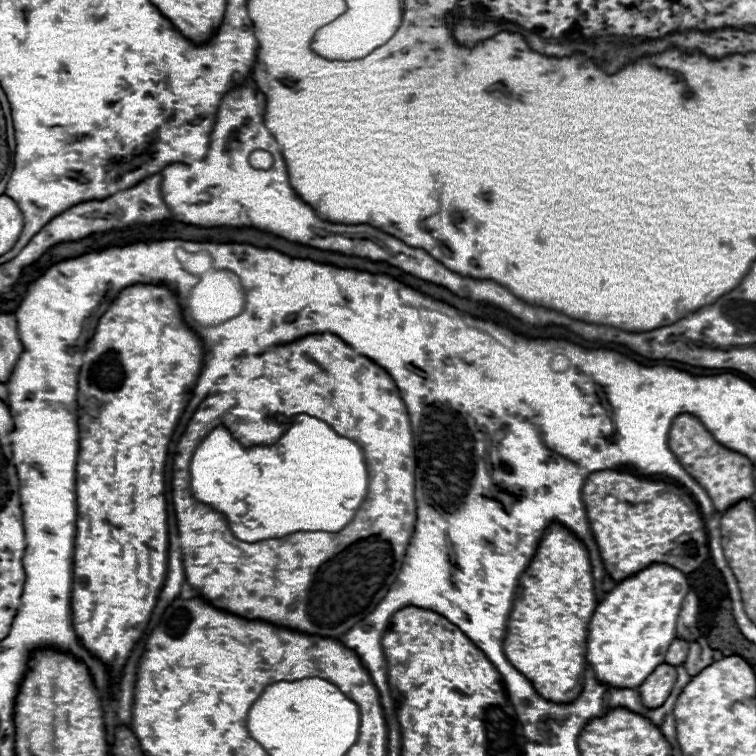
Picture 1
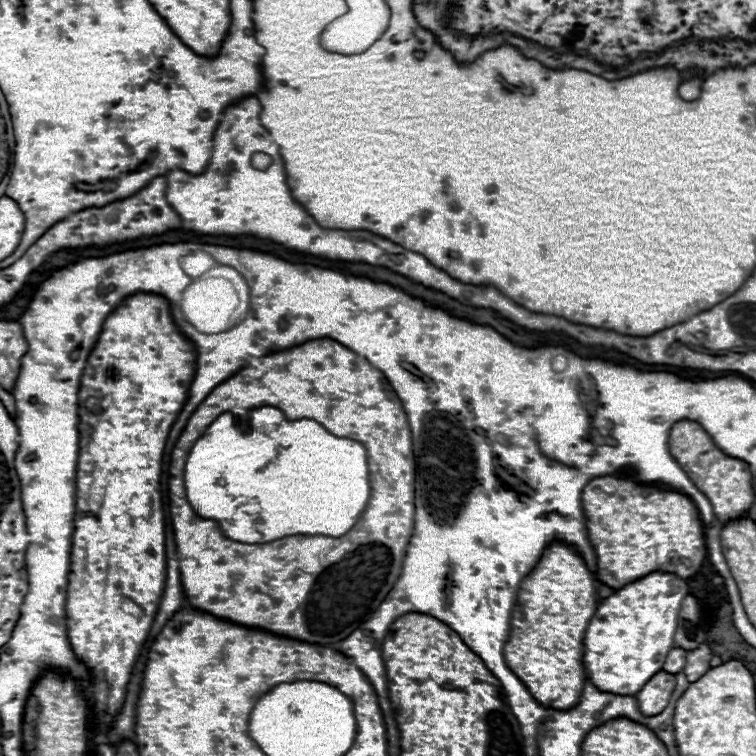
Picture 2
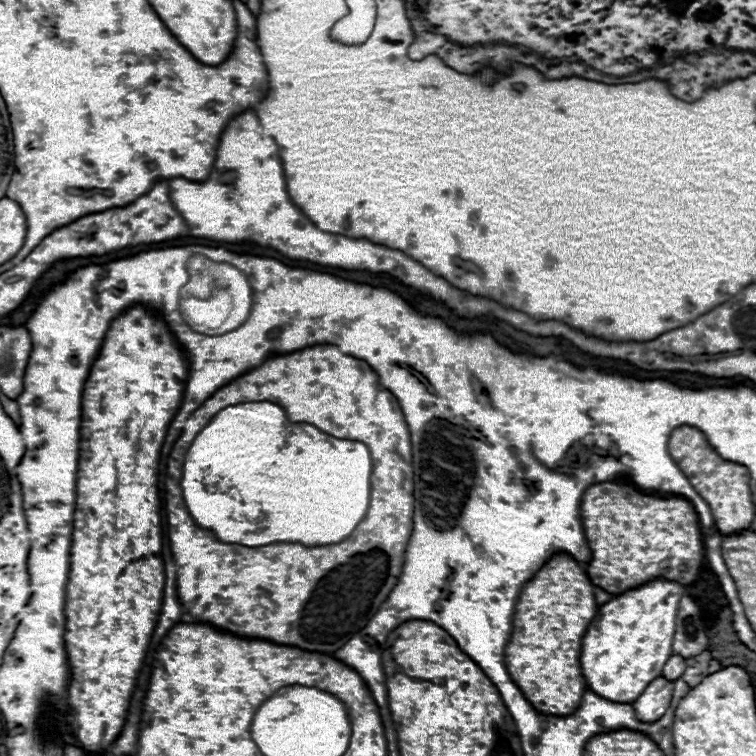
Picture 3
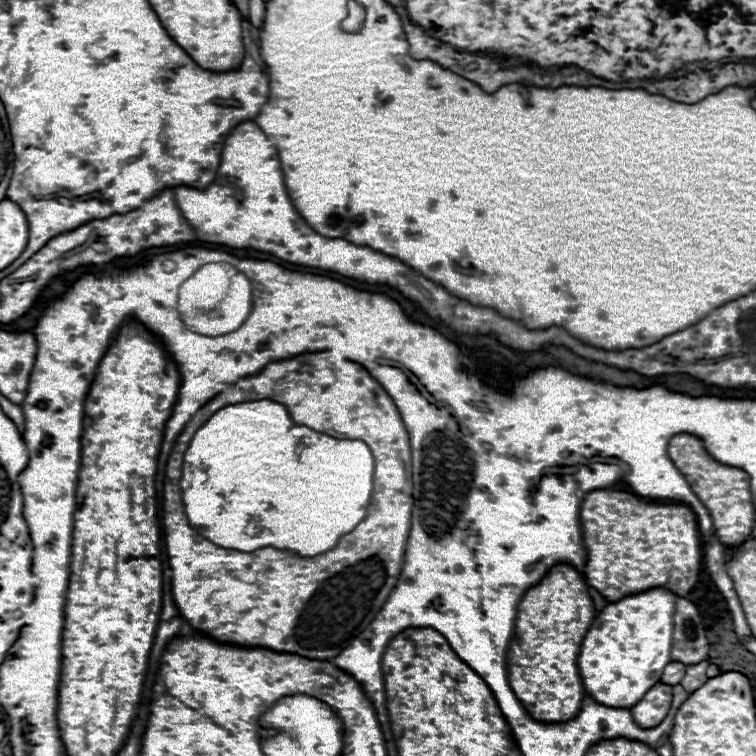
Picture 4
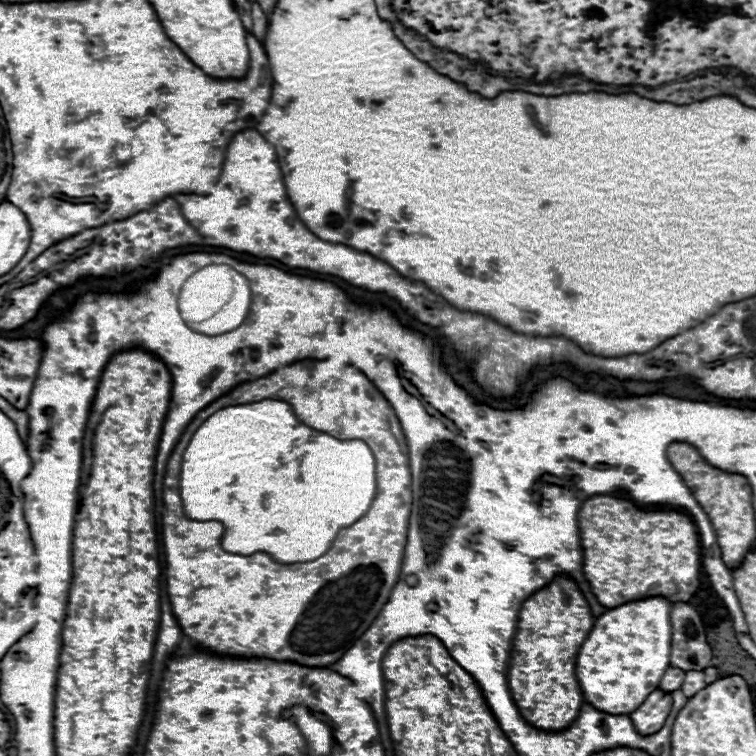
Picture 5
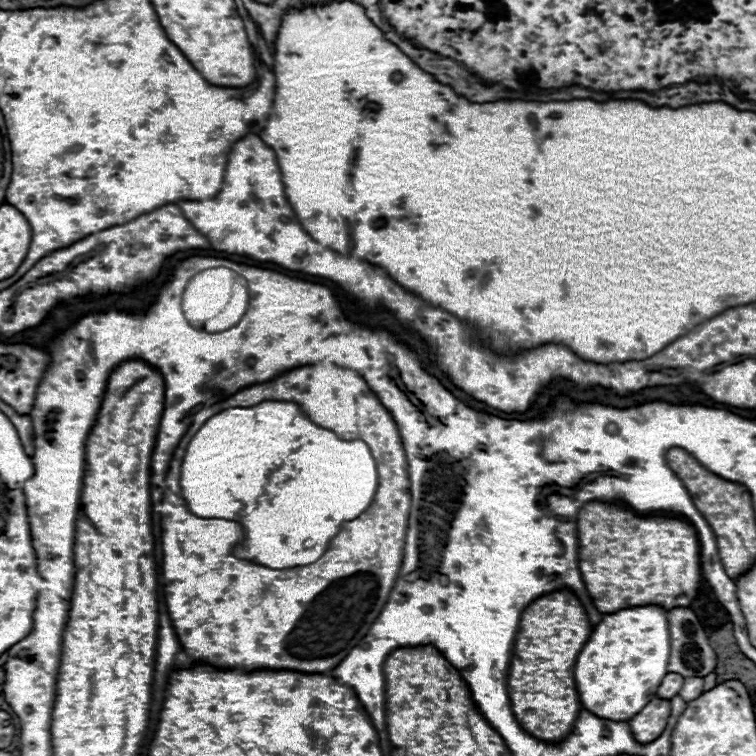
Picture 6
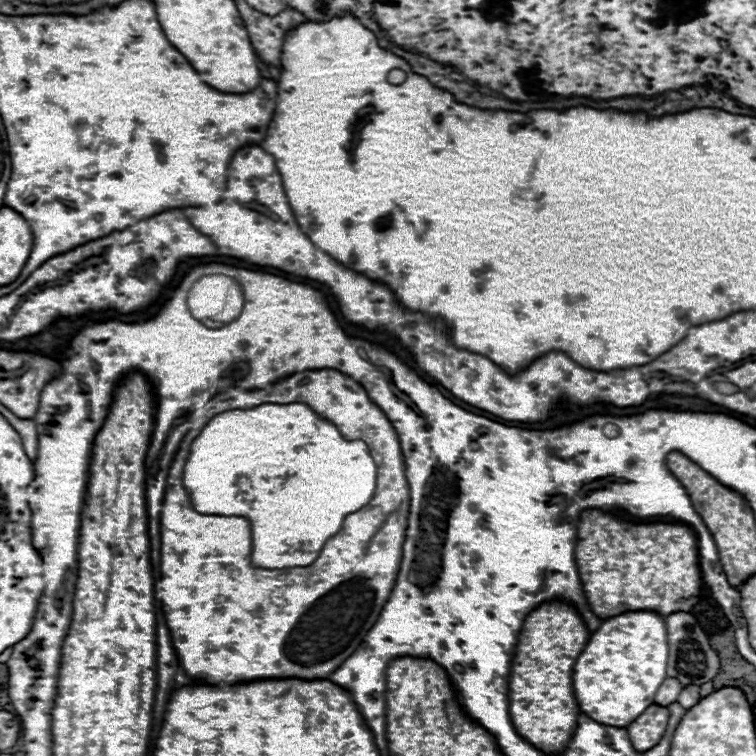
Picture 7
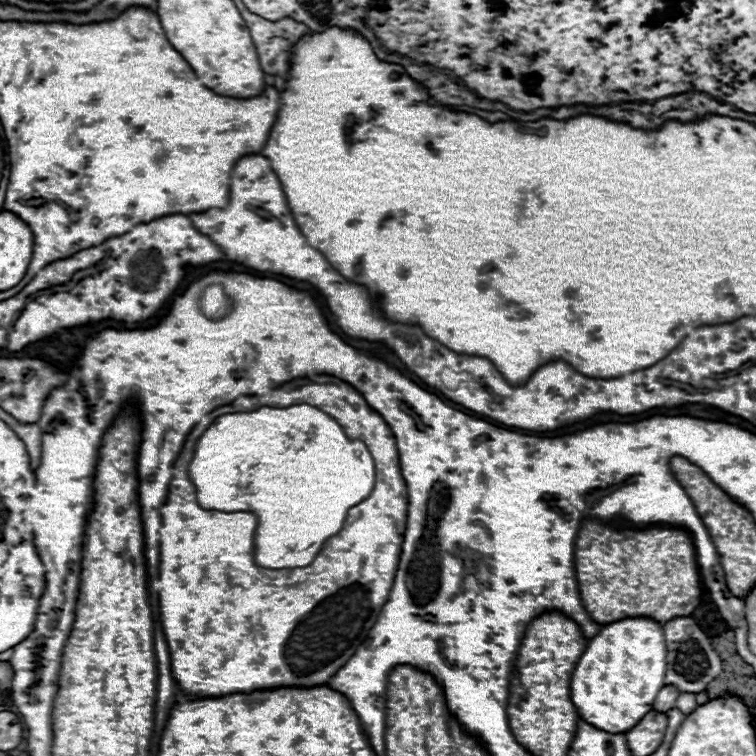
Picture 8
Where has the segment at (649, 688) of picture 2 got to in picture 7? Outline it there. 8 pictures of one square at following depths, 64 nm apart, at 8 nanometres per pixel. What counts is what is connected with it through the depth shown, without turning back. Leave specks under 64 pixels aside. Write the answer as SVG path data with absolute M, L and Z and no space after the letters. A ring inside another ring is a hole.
M652 704L652 708L648 708L648 712L644 712L644 716L636 720L636 724L628 726L630 742L634 744L634 748L644 752L656 746L664 736L666 722L668 722L668 708L660 708L658 704Z

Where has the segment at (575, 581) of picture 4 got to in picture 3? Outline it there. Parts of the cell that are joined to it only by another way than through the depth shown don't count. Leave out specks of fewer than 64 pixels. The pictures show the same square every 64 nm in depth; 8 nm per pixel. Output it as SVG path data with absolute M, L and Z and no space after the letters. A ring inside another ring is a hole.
M566 552L554 554L536 574L522 586L512 634L506 644L506 668L524 696L542 714L568 716L584 694L584 676L580 672L580 640L588 620L596 614L594 586L586 570Z

